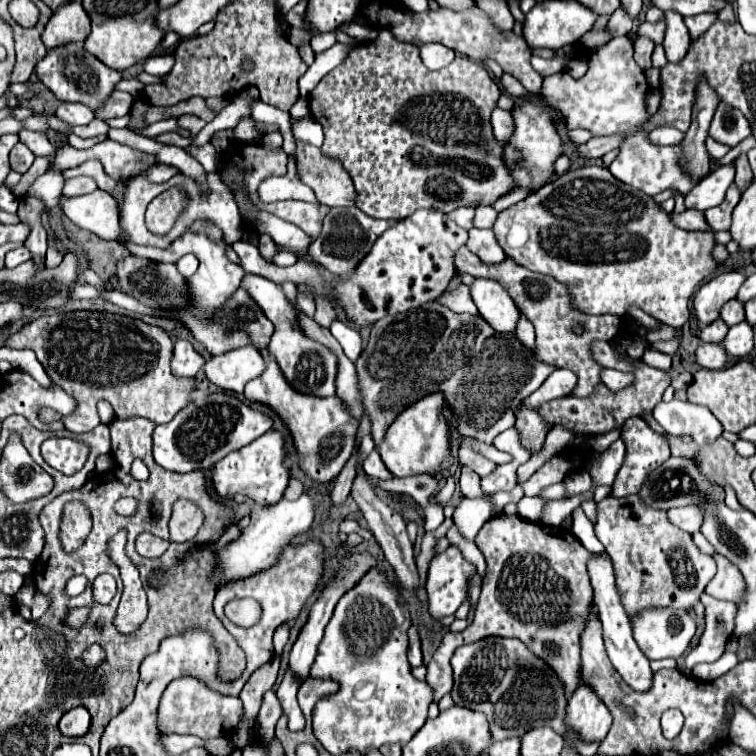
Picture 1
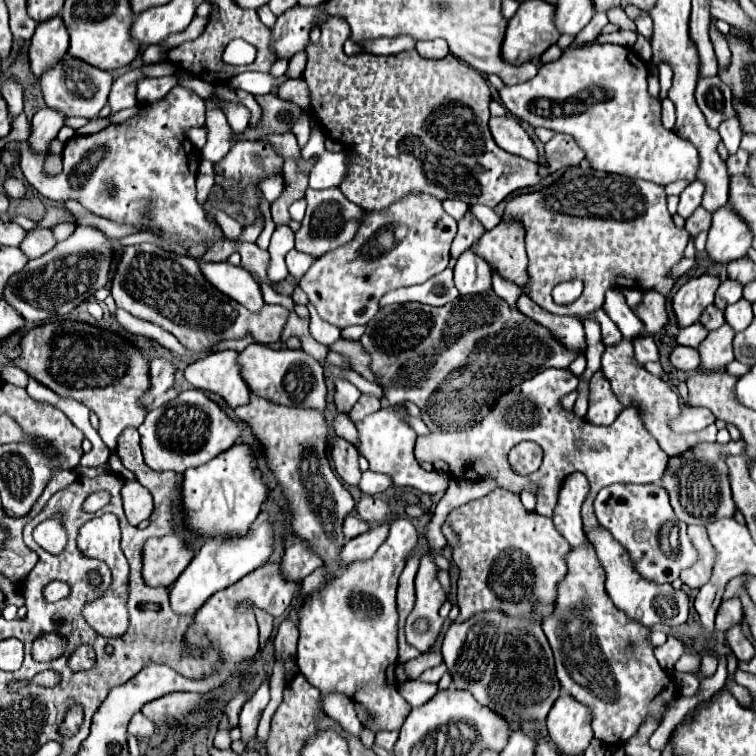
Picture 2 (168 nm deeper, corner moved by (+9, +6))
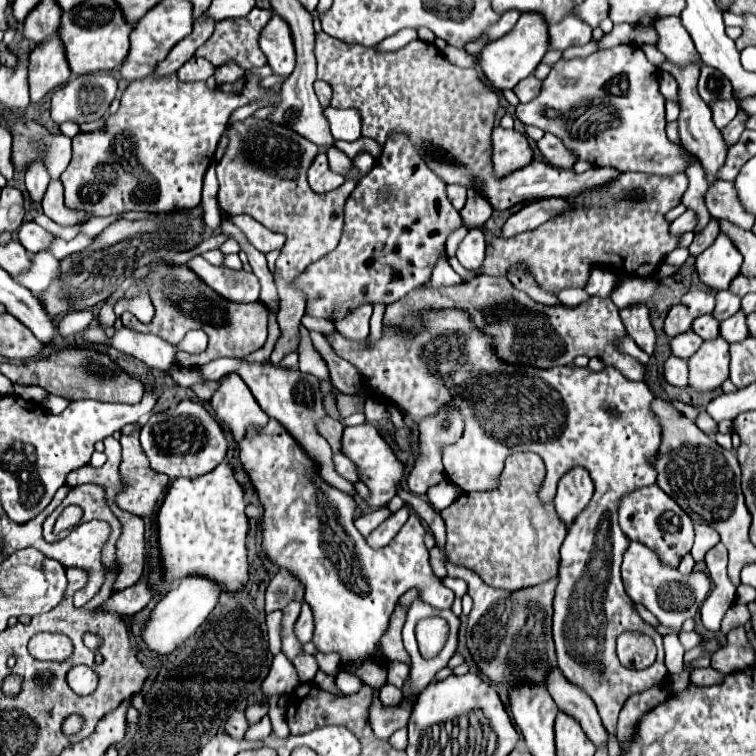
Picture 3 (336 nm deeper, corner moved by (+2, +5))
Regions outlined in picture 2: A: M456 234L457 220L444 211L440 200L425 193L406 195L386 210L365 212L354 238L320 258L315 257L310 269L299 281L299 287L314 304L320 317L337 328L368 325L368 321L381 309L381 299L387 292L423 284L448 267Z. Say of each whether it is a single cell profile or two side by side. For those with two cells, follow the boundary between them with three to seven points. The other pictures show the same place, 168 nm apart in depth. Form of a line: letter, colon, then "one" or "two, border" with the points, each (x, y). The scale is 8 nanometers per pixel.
A: one

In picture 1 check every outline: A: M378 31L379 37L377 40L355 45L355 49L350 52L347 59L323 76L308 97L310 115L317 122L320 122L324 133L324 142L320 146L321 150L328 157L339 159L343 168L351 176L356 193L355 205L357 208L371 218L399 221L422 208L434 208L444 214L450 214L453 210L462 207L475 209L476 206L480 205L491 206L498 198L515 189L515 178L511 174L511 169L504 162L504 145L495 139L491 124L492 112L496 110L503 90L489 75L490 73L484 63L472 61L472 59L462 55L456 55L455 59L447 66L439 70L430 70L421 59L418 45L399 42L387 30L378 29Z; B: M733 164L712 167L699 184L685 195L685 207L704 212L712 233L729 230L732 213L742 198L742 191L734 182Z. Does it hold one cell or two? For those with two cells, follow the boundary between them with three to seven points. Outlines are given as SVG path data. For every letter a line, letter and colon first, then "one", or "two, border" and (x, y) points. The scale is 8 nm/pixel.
A: one
B: two, border (733, 181), (726, 189), (724, 198), (717, 205), (710, 207), (704, 212)

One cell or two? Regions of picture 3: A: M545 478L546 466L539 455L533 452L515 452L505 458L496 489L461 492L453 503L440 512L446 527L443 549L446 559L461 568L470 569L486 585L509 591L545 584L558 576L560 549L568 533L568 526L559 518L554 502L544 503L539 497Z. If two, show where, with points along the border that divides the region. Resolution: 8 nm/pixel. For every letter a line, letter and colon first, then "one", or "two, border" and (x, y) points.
A: one

